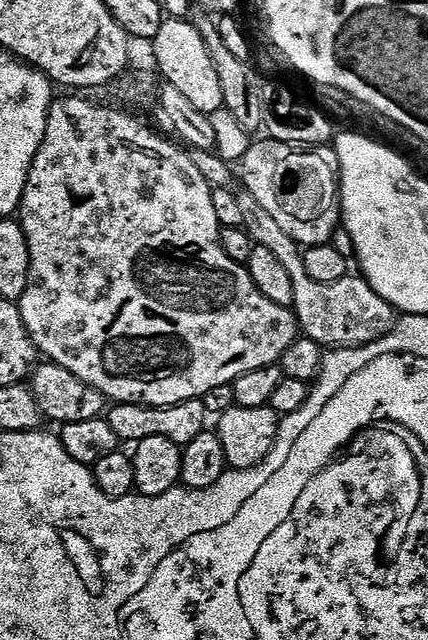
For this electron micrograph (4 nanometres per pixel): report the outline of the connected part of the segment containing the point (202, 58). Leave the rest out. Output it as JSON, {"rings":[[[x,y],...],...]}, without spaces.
{"rings":[[[169,17],[164,20],[158,35],[151,41],[153,59],[157,62],[153,63],[160,78],[168,86],[179,89],[179,93],[183,93],[183,97],[187,97],[187,101],[191,101],[195,109],[212,117],[214,113],[224,108],[223,85],[219,85],[219,73],[215,69],[215,61],[211,57],[209,46],[205,44],[202,28],[199,29],[189,22],[188,18]]]}

